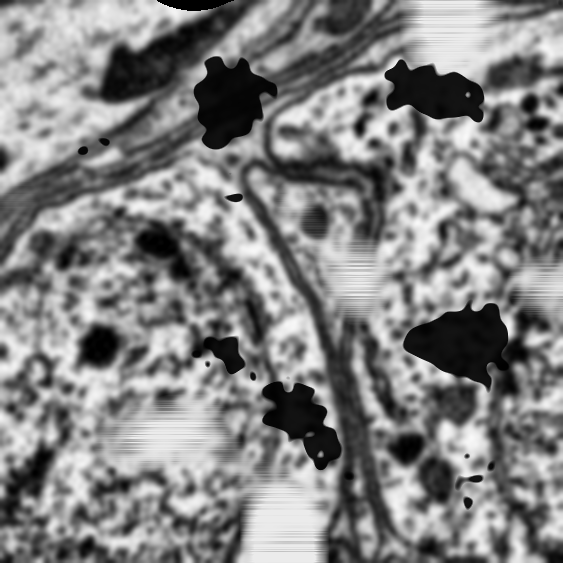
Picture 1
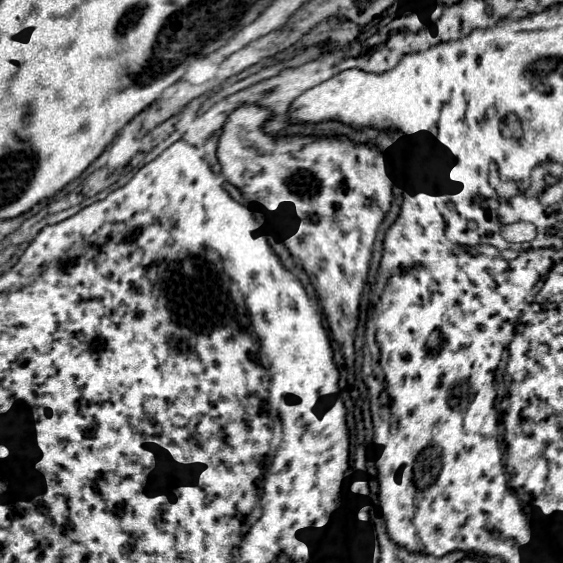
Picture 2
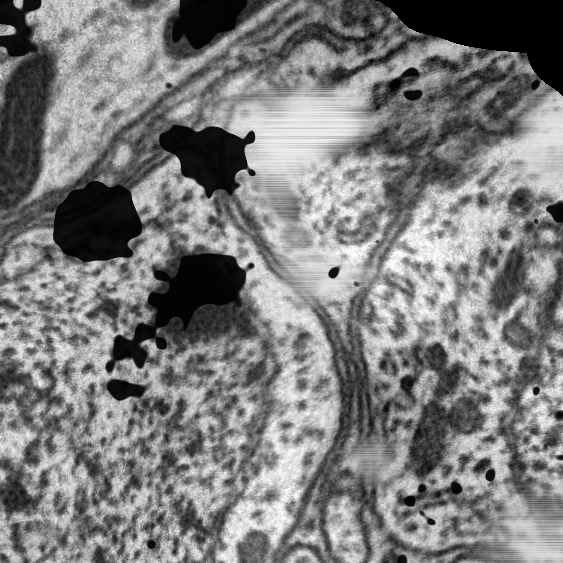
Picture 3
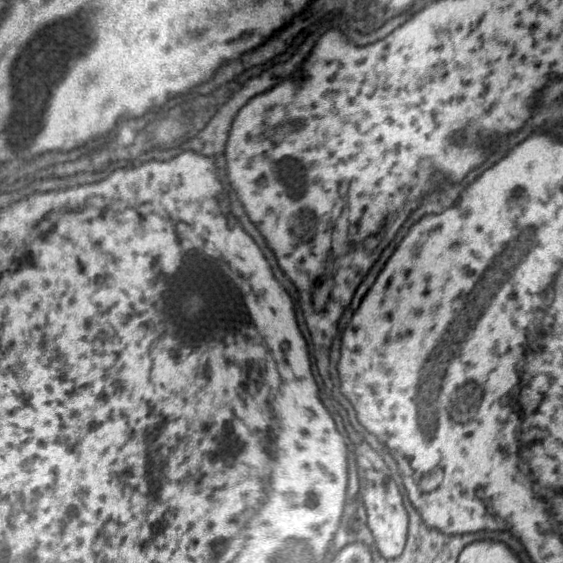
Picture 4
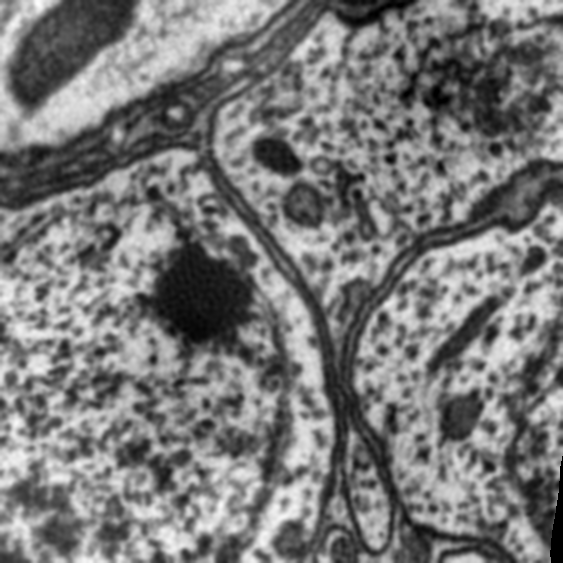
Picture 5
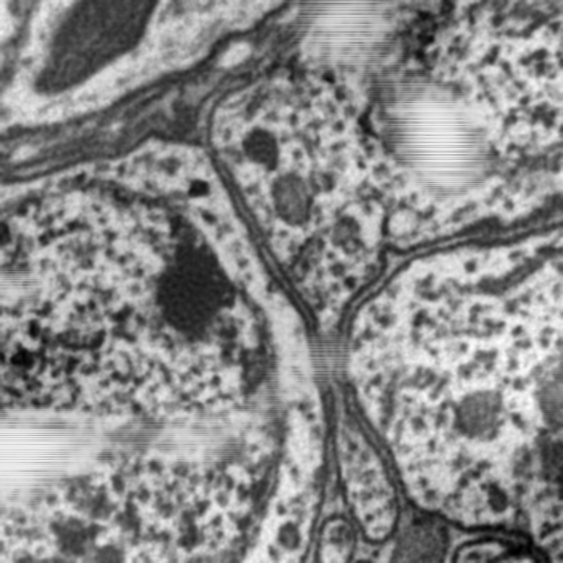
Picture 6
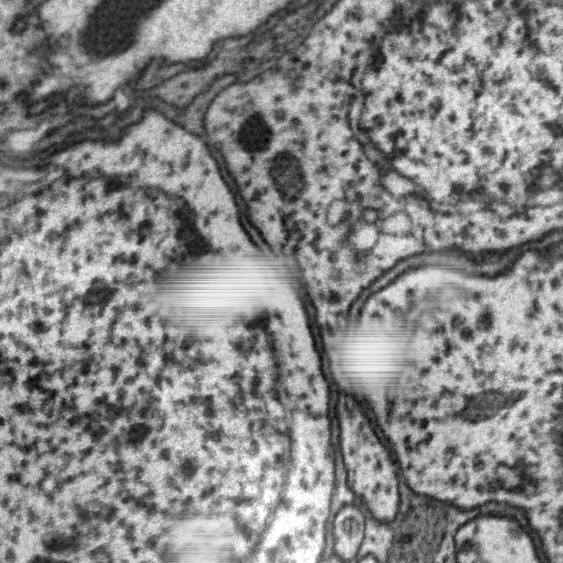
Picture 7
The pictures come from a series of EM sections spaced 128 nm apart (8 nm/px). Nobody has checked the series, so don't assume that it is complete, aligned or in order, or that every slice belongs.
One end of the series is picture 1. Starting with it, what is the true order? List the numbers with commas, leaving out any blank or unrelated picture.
1, 2, 3, 4, 5, 6, 7

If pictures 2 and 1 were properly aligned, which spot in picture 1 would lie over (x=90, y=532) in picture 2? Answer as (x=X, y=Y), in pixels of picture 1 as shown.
(x=102, y=557)

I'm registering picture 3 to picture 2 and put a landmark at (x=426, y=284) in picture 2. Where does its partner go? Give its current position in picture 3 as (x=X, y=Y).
(x=425, y=291)

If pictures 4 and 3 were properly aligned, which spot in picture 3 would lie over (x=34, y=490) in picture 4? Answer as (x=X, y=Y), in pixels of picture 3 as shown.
(x=40, y=483)

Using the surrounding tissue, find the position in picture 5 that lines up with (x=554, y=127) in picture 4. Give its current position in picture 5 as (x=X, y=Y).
(x=559, y=143)

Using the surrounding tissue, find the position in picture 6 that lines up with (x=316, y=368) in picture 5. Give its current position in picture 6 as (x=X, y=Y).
(x=307, y=359)

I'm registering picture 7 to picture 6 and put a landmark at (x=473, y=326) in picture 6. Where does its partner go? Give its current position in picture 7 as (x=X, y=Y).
(x=471, y=331)

